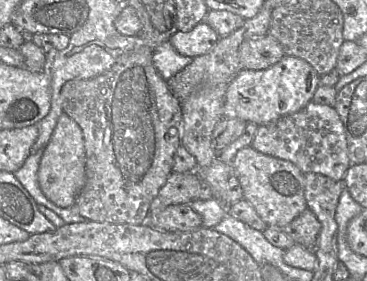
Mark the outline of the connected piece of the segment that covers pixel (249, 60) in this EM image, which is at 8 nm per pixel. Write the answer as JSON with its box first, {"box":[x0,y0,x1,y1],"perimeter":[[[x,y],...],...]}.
{"box":[239,33,284,70],"perimeter":[[[269,33],[244,40],[239,46],[239,59],[243,69],[263,70],[278,63],[284,50],[280,42]]]}

